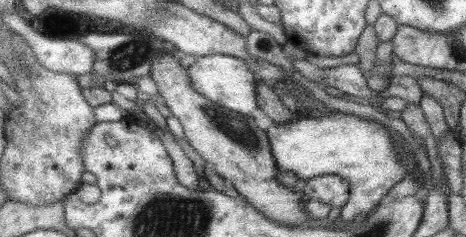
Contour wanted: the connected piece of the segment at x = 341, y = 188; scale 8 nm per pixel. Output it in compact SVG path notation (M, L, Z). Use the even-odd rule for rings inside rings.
M334 174L316 176L307 181L304 197L319 199L332 208L342 208L350 199L350 183Z

